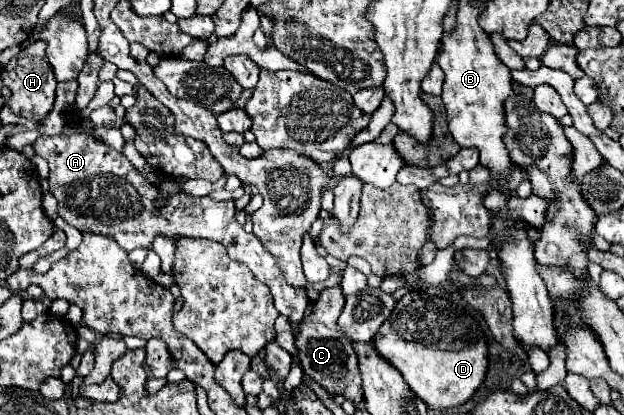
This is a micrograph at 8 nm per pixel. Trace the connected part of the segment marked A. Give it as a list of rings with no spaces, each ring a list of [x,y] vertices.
[[[45,134],[45,138],[37,138],[33,142],[33,150],[49,164],[51,172],[49,190],[59,202],[59,216],[67,220],[71,226],[75,226],[79,232],[109,236],[127,252],[135,248],[149,248],[157,234],[165,234],[169,238],[179,234],[189,238],[207,238],[221,242],[229,250],[229,256],[233,260],[243,262],[255,274],[255,278],[269,286],[275,298],[275,308],[295,324],[293,332],[297,334],[299,322],[307,308],[305,300],[307,292],[305,288],[297,288],[285,282],[279,262],[265,250],[261,240],[255,234],[247,234],[243,226],[235,222],[237,212],[235,200],[215,202],[209,196],[193,198],[183,192],[177,192],[171,198],[167,198],[163,210],[157,212],[153,200],[159,196],[159,188],[149,184],[133,168],[133,164],[125,158],[123,152],[117,152],[115,148],[103,144],[101,140],[89,134],[77,136]]]

